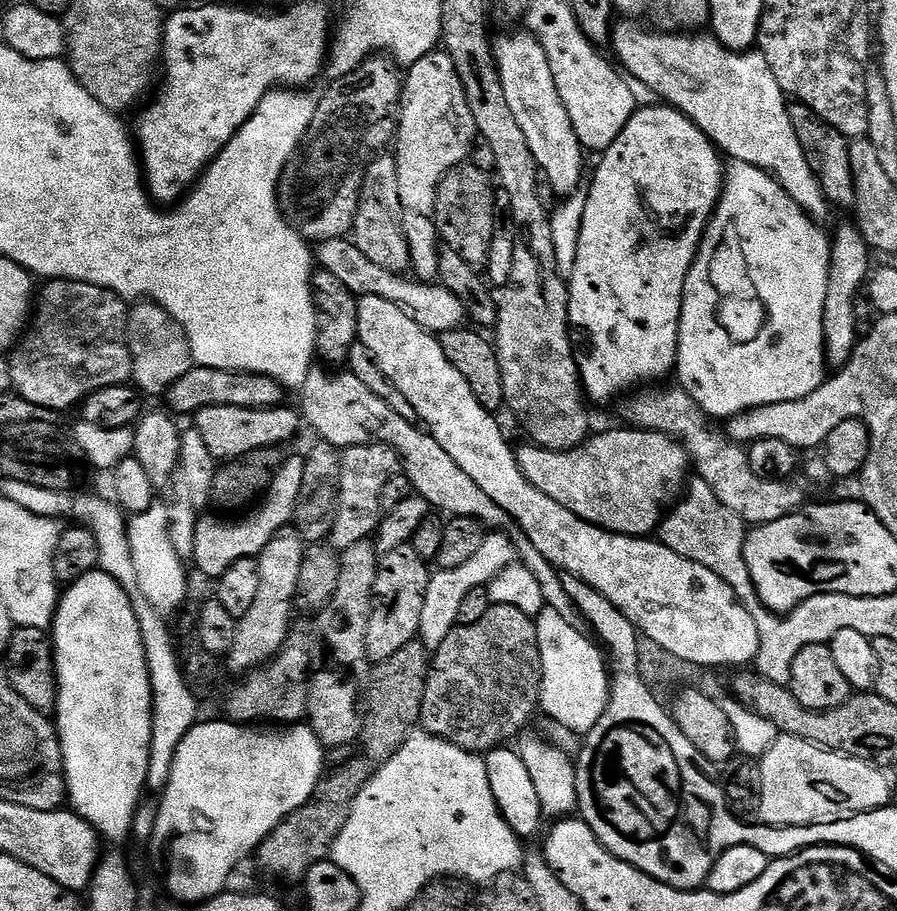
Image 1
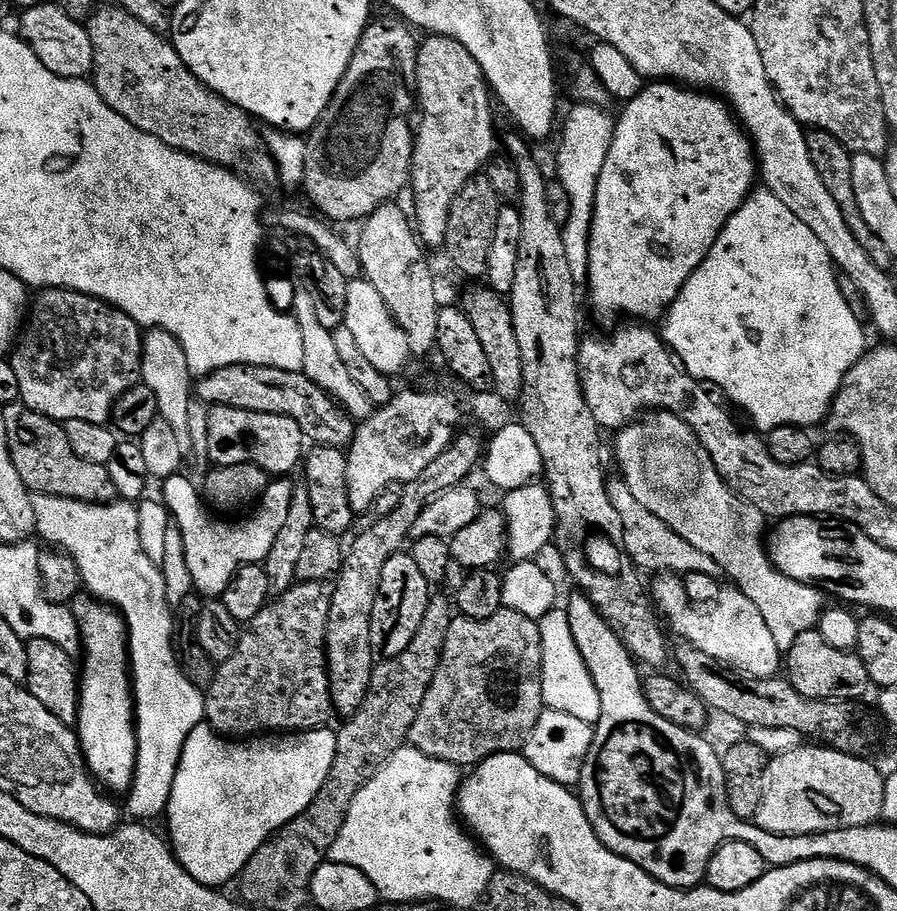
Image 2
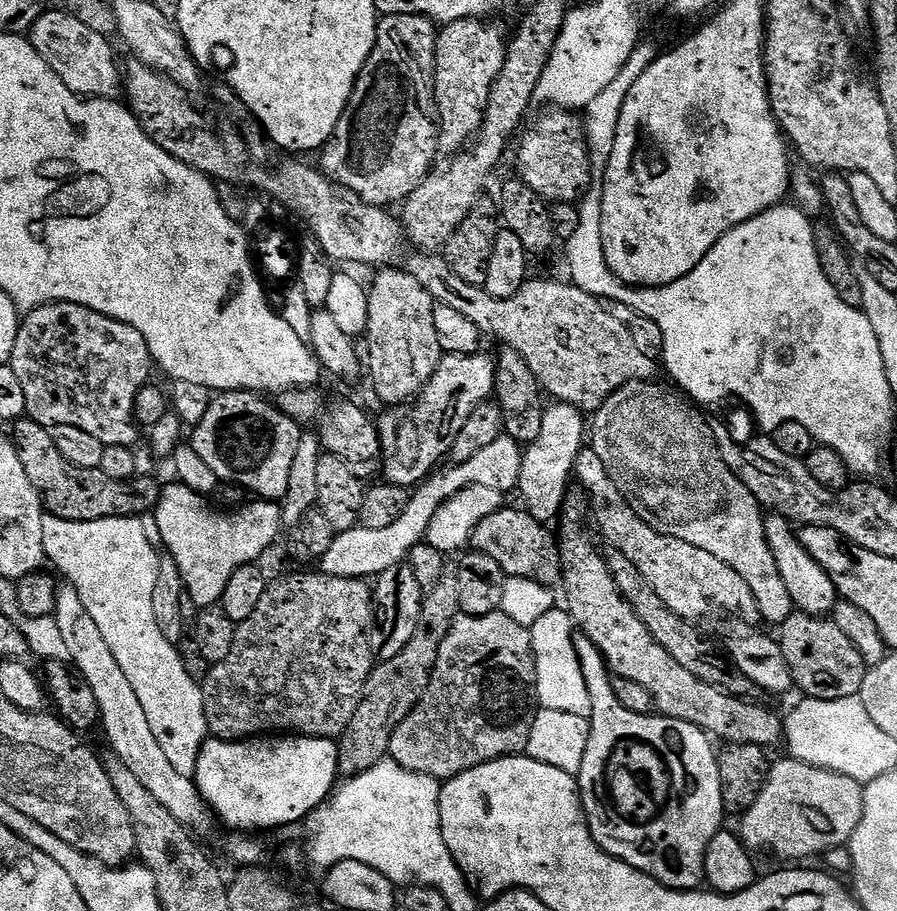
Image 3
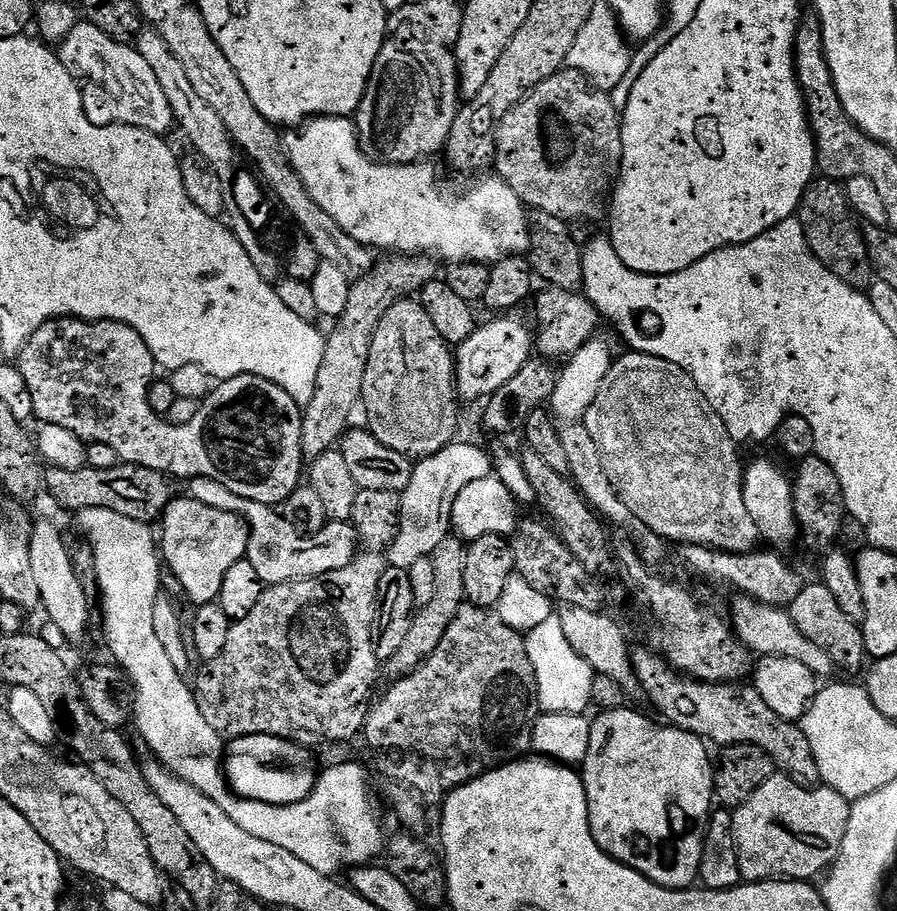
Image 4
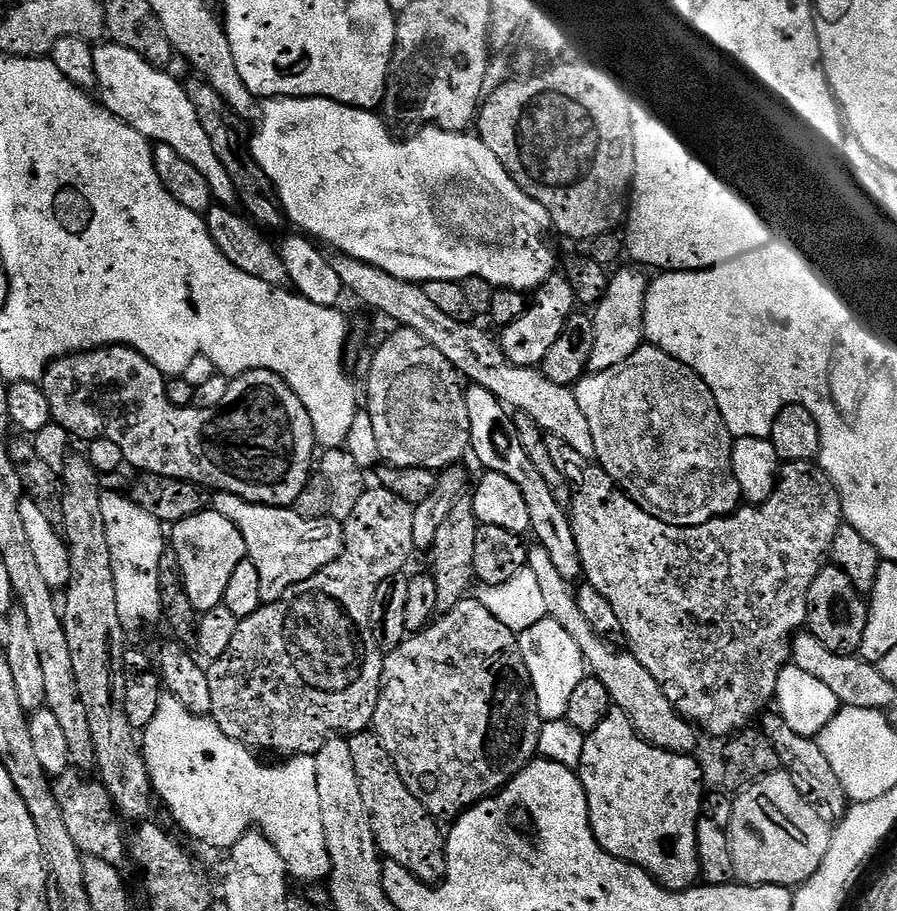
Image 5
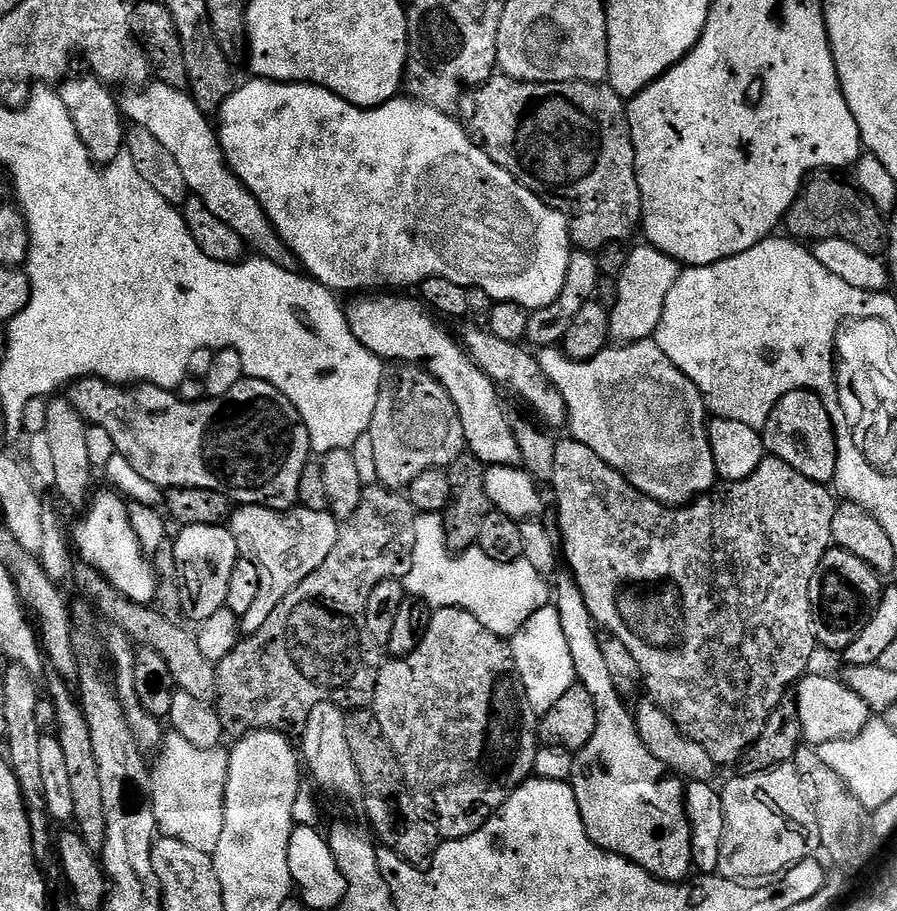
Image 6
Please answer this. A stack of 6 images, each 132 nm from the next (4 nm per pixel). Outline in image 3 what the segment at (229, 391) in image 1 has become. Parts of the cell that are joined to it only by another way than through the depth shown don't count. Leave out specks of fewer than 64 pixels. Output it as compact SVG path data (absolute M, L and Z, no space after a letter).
M319 387L311 388L291 388L285 392L279 393L275 397L274 403L277 408L282 410L290 419L296 421L301 426L307 426L311 420L316 420L314 432L319 437L321 449L329 456L336 456L342 462L348 464L350 474L354 474L361 482L367 481L367 476L372 476L381 471L382 464L377 457L380 456L380 434L377 425L355 404L352 400L332 400L324 408L324 396L319 392Z

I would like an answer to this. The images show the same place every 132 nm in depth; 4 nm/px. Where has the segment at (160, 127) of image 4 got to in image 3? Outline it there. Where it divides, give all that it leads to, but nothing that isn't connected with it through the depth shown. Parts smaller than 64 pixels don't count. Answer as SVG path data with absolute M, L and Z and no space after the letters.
M66 10L43 12L32 24L30 39L34 50L62 78L65 86L81 98L116 98L122 92L122 64L116 61L113 41L90 30Z

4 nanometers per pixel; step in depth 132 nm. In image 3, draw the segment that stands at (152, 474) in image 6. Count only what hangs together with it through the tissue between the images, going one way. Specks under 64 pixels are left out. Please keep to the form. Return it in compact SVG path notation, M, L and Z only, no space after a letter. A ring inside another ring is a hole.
M58 300L38 306L23 317L10 363L26 393L27 419L49 430L54 426L78 426L106 446L132 448L138 433L136 419L132 417L134 398L142 387L140 356L148 356L148 347L146 338L134 326L86 306ZM245 391L213 395L205 417L191 432L190 447L214 470L217 481L239 486L261 500L284 499L302 428L271 399Z

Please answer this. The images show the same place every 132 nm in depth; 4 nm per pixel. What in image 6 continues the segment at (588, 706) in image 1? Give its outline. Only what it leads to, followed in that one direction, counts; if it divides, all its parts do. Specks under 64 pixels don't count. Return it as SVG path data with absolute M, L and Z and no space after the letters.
M549 606L538 610L524 623L522 630L511 637L512 663L524 690L524 697L530 702L530 706L537 714L543 714L550 710L570 686L577 683L574 670L574 658L570 654L570 646L566 634L562 634L562 622L558 618L558 610L555 606Z

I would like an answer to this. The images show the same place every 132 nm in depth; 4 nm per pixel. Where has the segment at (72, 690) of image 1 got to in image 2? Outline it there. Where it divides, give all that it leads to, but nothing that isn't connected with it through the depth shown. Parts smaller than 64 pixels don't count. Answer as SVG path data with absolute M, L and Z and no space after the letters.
M81 599L75 605L85 656L84 672L82 668L78 680L78 711L74 731L80 741L84 763L96 783L109 793L117 794L133 787L136 774L136 721L134 697L130 691L126 629L120 614L109 605L87 599Z

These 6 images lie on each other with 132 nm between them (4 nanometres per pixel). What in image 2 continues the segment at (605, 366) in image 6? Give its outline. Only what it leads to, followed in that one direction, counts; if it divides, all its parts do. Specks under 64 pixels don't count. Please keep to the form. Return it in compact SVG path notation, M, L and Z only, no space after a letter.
M649 410L643 413L642 418L633 419L625 424L615 436L616 460L624 471L624 484L628 487L633 502L638 507L645 508L652 515L653 521L674 530L678 538L694 546L694 550L706 554L706 558L710 558L717 569L721 568L733 580L729 581L736 591L746 594L746 598L754 602L754 610L762 614L766 626L774 637L788 638L797 632L811 629L817 623L822 611L821 589L786 578L773 567L762 543L762 536L760 540L760 523L762 523L760 513L745 504L736 493L731 492L715 469L705 463L698 451L695 437L678 417L669 412Z

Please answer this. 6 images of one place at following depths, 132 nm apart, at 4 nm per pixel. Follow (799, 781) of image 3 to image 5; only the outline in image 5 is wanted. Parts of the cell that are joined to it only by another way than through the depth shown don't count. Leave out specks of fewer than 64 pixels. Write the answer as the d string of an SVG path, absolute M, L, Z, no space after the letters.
M781 770L763 776L758 782L743 789L732 800L732 811L726 820L726 831L730 842L730 858L734 862L734 877L741 884L777 884L786 889L799 886L808 880L830 848L833 829L829 821L818 814L818 810L794 786L792 777Z

